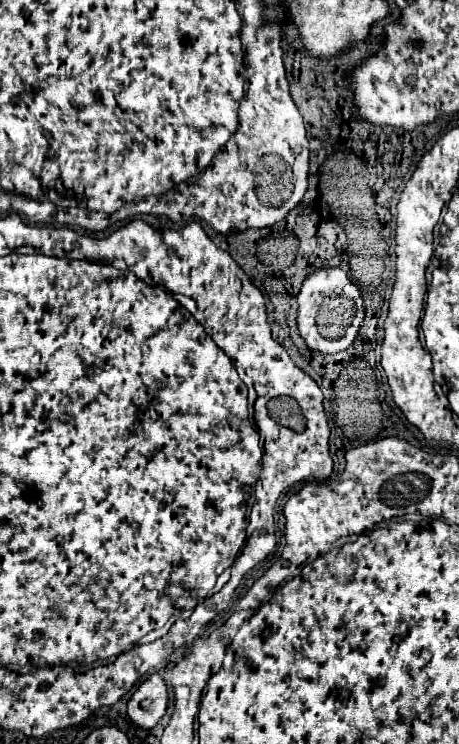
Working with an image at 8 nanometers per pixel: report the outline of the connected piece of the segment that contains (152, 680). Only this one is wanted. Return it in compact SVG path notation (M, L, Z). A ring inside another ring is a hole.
M152 674L128 700L128 716L140 728L154 728L168 706L168 688L162 676Z

